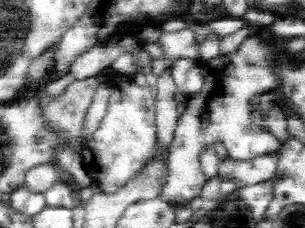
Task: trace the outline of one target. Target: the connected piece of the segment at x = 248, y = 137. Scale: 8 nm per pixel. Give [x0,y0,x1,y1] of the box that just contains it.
[159,33,282,207]

